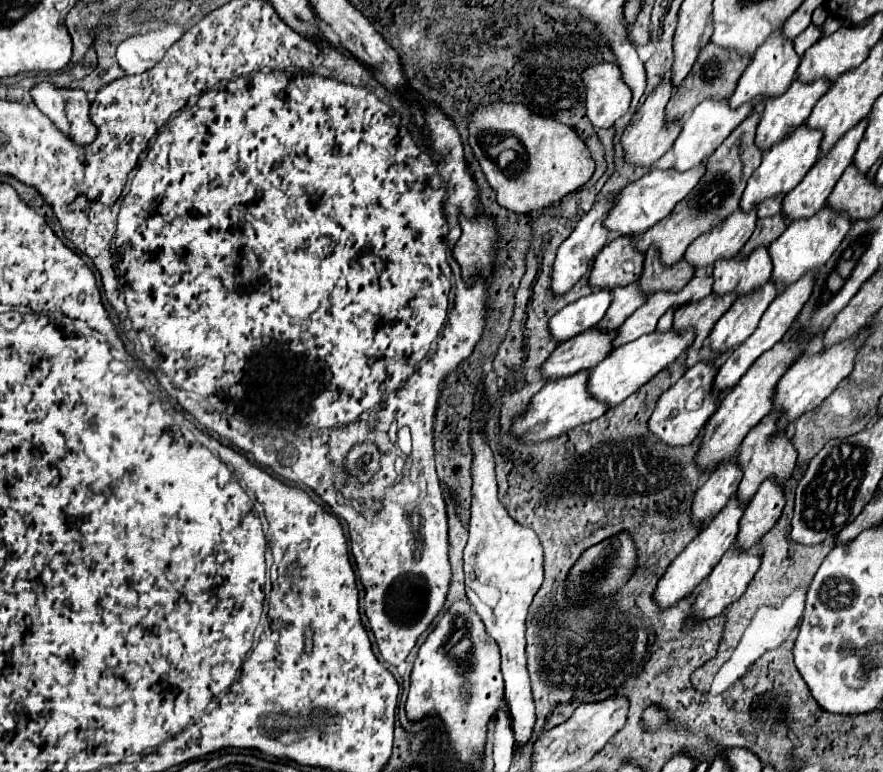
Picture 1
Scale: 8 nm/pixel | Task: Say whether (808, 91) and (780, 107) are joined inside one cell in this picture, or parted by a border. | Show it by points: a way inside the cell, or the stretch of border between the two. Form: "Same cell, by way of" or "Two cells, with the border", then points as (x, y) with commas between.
Same cell, by way of (792, 95)

